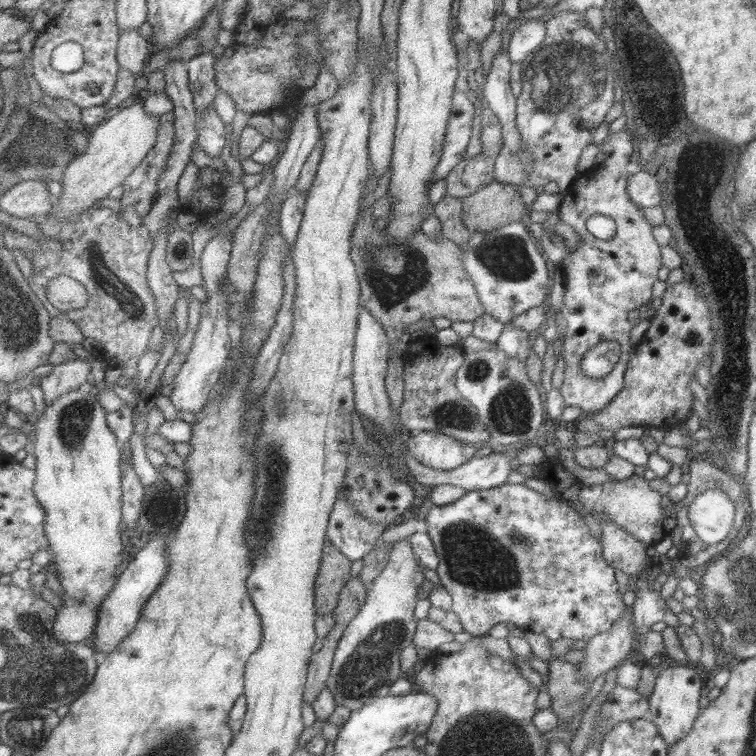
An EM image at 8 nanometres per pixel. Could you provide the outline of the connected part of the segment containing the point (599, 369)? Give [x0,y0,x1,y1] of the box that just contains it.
[581,341,621,378]

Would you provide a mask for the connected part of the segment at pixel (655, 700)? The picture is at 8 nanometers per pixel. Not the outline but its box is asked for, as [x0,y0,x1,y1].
[648,663,705,746]

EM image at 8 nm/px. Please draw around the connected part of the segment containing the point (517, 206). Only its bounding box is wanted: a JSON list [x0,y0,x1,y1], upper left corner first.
[462,180,528,232]

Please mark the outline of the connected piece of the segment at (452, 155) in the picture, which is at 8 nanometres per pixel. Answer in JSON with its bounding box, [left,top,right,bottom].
[435,87,474,180]

